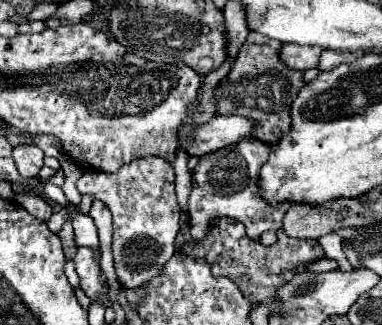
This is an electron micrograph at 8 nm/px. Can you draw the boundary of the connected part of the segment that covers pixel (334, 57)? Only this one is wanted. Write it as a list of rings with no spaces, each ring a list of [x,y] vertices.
[[[324,50],[321,54],[321,64],[319,70],[333,70],[339,64],[351,64],[355,58],[361,57],[363,51],[357,52],[339,52],[339,50]]]

